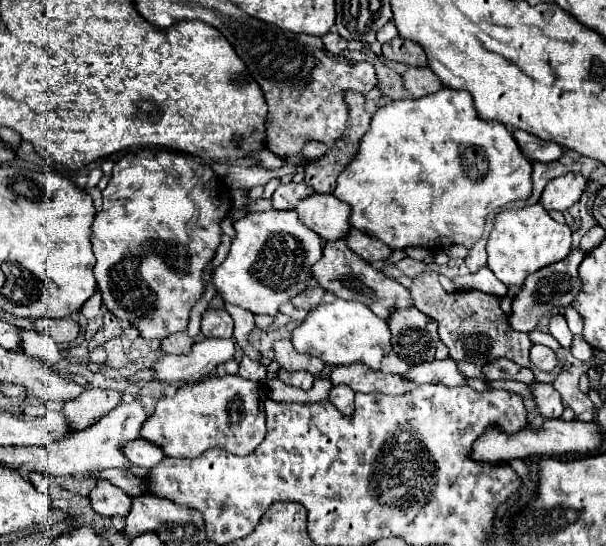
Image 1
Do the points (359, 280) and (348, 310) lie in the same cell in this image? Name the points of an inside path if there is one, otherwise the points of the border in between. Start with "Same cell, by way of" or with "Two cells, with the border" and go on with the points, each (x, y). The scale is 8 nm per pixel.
Two cells, with the border (337, 298), (346, 301), (355, 301), (363, 303), (364, 305), (366, 305), (366, 307), (369, 307), (380, 319), (383, 319), (384, 321), (388, 322)

